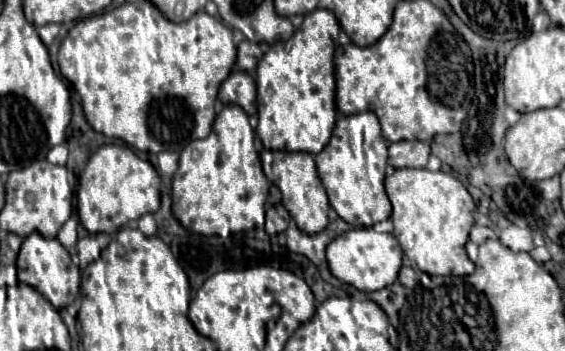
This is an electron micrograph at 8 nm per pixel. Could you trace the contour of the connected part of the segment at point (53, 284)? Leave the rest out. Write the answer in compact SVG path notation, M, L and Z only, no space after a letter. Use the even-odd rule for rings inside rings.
M33 232L31 236L27 236L21 244L16 266L18 280L33 286L55 308L69 306L78 295L80 270L71 262L69 252L61 246L61 242L57 238L45 238L45 236L39 236L39 232Z

